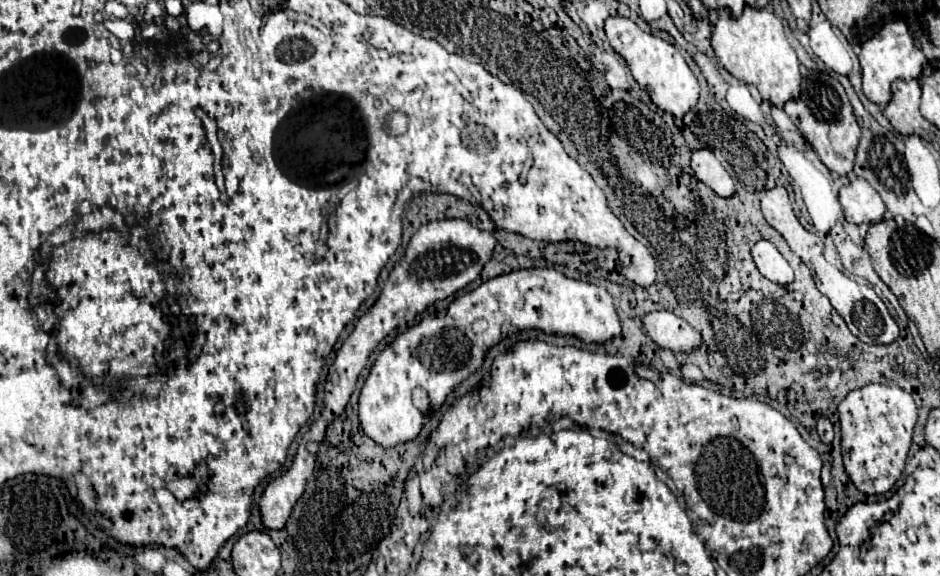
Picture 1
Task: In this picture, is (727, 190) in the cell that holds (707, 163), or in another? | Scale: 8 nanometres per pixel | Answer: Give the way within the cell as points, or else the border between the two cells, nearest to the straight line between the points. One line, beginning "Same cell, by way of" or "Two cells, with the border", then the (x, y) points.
Same cell, by way of (716, 177)

